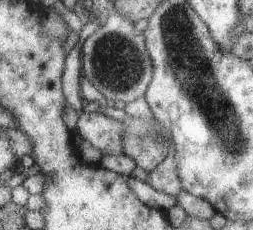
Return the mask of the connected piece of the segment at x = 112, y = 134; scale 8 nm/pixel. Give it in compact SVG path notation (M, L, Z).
M79 112L76 132L84 141L92 143L95 148L101 150L121 149L122 131L124 125L120 121L108 118L104 114L93 112Z

